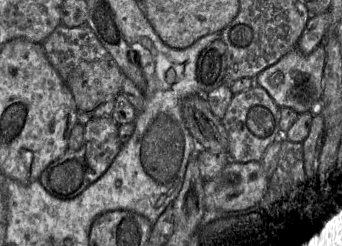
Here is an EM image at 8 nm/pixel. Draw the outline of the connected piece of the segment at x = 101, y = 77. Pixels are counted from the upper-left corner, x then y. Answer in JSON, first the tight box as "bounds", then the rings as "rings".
{"bounds":[42,23,123,112],"rings":[[[87,23],[74,28],[60,24],[42,43],[51,65],[70,89],[77,109],[90,112],[121,94],[123,74]]]}

